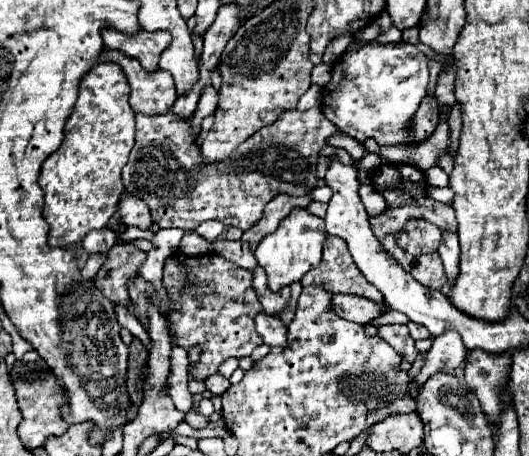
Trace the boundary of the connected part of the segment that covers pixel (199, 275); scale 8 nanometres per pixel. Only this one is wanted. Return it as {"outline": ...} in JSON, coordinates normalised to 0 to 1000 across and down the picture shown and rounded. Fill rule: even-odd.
{"outline":[[[331,555],[312,572],[312,634],[319,643],[319,695],[316,700],[323,704],[335,752],[350,765],[369,752],[380,757],[380,787],[361,809],[372,836],[384,836],[391,822],[410,818],[414,800],[433,783],[474,779],[474,770],[493,752],[493,739],[482,726],[478,700],[490,682],[497,682],[497,673],[478,634],[478,603],[467,590],[448,586],[444,577],[433,577],[429,568],[418,568],[406,555],[391,555],[380,564],[353,564],[346,555]]]}

